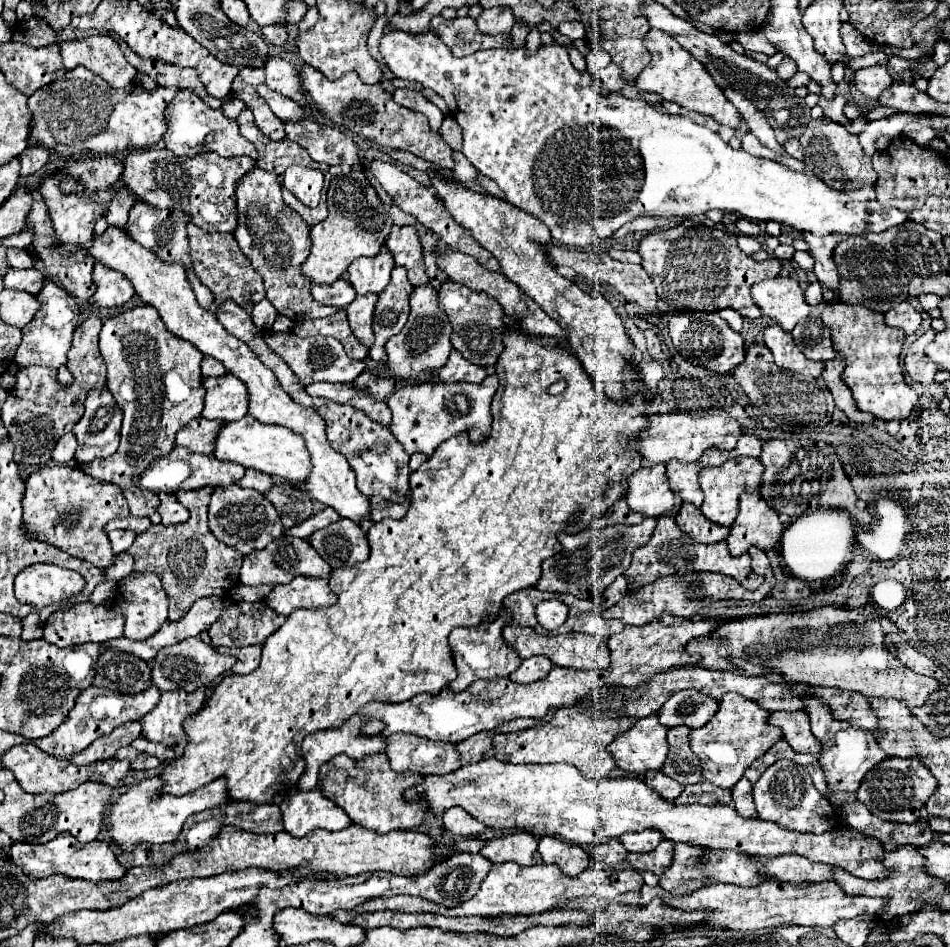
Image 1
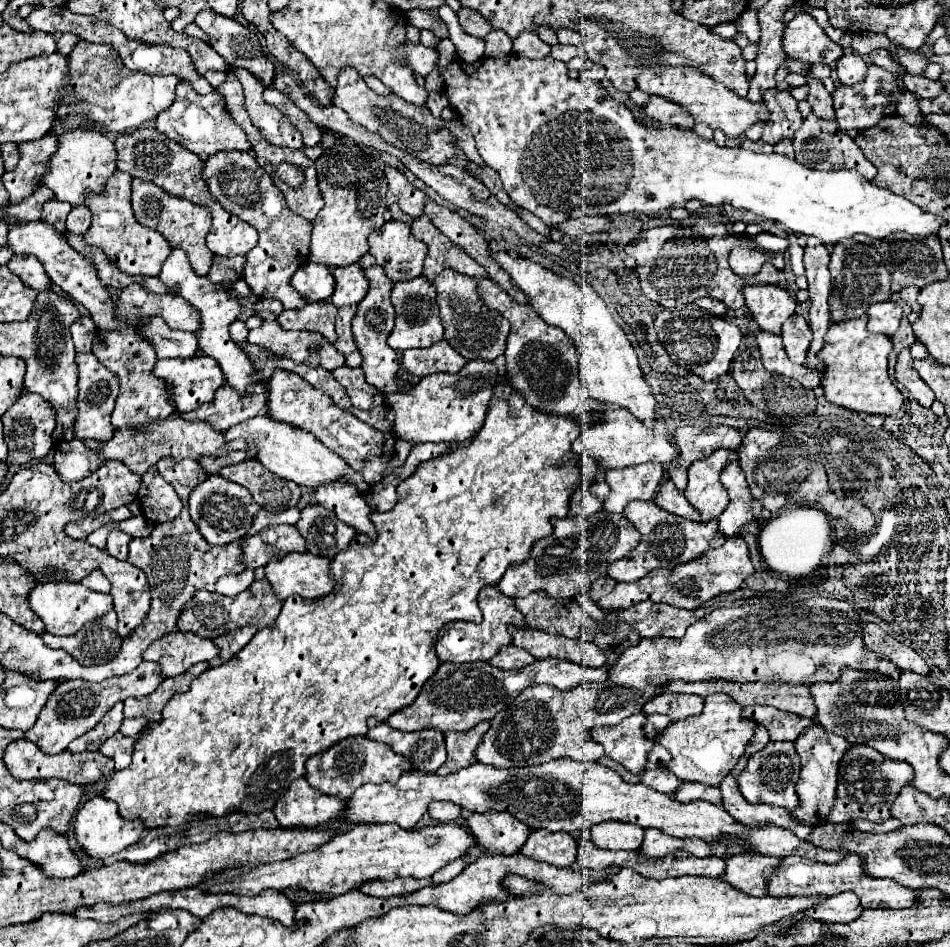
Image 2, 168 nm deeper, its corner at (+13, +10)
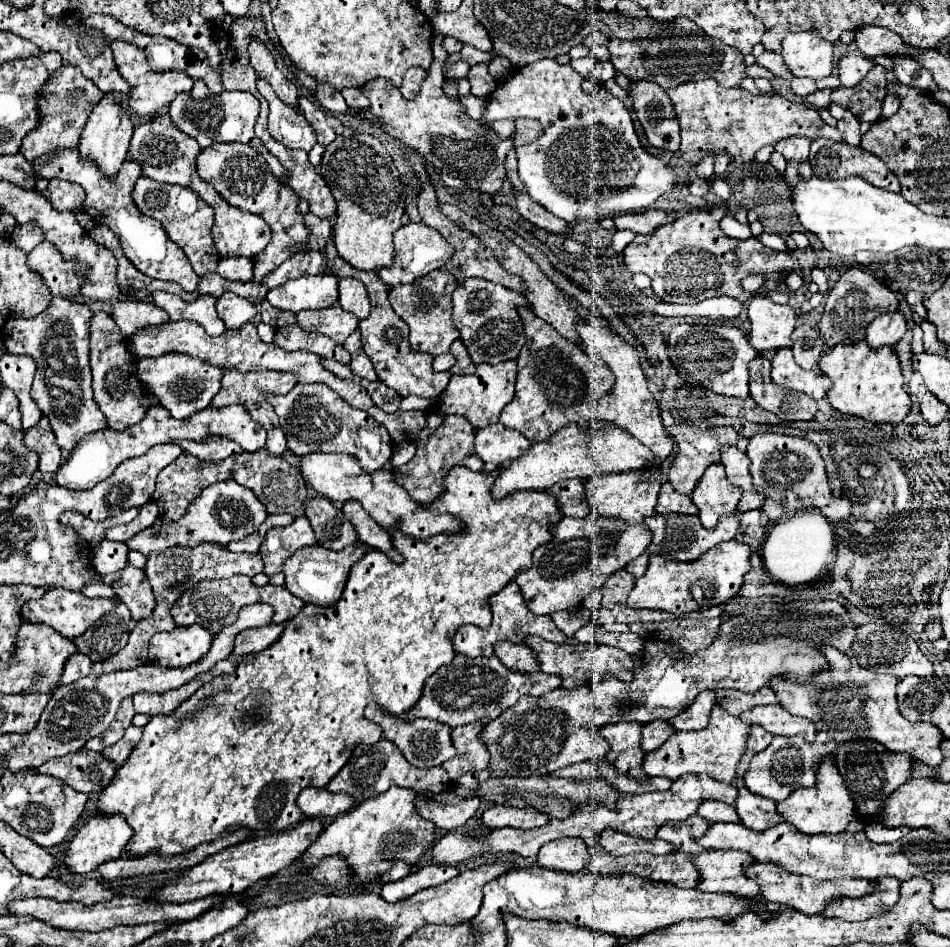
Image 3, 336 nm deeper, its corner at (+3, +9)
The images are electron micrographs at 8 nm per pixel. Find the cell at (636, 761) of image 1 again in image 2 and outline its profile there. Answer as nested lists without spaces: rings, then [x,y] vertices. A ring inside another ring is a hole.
[[[632,714],[616,726],[592,728],[592,738],[604,746],[606,756],[620,762],[632,774],[644,772],[652,742],[644,736],[644,714]]]

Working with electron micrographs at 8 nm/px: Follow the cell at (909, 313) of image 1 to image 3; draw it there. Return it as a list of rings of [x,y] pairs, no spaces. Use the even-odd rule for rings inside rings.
[[[884,313],[876,317],[866,329],[866,343],[872,349],[896,345],[906,333],[906,319],[902,313]]]

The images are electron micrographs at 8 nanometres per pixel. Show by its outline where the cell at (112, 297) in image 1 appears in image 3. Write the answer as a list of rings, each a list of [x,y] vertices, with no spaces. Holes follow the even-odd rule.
[[[74,147],[74,149],[58,149],[58,153],[54,153],[54,157],[38,157],[38,161],[34,161],[32,165],[34,165],[34,171],[38,177],[46,177],[46,179],[62,177],[66,181],[74,181],[74,183],[82,185],[86,191],[84,213],[88,213],[96,223],[104,223],[118,235],[124,255],[144,275],[148,275],[152,279],[178,283],[188,293],[194,293],[198,289],[200,277],[194,273],[184,251],[168,237],[168,233],[162,229],[160,221],[154,221],[152,217],[142,215],[130,199],[130,191],[134,189],[134,183],[142,175],[142,169],[136,161],[126,159],[122,163],[122,169],[114,177],[102,177],[102,171],[98,169],[98,165],[94,165],[90,161],[82,161],[82,157],[78,157],[78,147]]]

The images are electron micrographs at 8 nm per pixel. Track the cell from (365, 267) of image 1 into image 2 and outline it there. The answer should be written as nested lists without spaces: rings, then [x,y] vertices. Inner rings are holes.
[[[356,262],[344,268],[332,268],[336,290],[330,298],[334,306],[346,306],[346,304],[358,304],[366,292],[368,292],[368,278],[364,276],[364,268]]]

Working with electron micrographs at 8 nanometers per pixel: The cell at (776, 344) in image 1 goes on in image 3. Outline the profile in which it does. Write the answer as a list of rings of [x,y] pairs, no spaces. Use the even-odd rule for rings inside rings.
[[[780,349],[772,359],[772,381],[784,389],[790,391],[802,391],[814,401],[822,399],[830,385],[830,379],[822,373],[812,373],[800,369],[800,365],[794,361],[790,349]]]

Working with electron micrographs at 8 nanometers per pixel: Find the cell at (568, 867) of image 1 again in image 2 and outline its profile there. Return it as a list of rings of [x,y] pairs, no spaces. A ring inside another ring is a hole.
[[[532,830],[522,852],[534,860],[548,862],[558,868],[568,868],[576,860],[578,844],[566,832],[548,832],[548,830]]]

